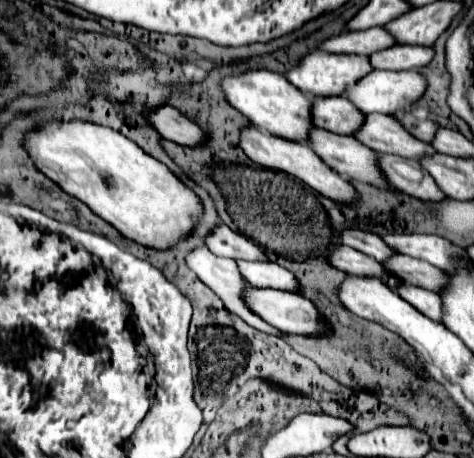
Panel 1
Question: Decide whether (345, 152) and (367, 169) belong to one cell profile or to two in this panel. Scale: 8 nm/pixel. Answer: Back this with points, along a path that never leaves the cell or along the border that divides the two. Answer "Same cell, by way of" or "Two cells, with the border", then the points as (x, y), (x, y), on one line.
Same cell, by way of (356, 161)

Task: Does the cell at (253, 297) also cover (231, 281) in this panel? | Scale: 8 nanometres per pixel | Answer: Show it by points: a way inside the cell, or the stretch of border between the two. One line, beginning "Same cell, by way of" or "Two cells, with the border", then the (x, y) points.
Two cells, with the border (245, 283), (244, 291), (241, 295), (244, 304), (256, 316), (259, 316), (270, 326), (277, 328), (283, 333)

